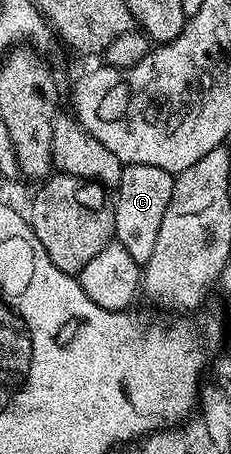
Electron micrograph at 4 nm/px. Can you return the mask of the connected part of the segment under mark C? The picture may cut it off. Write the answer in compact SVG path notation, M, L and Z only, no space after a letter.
M129 164L124 167L119 183L113 192L115 210L114 239L133 257L133 262L140 266L153 258L153 246L157 243L157 230L161 230L161 218L165 218L165 210L169 206L169 198L173 198L175 176L148 164Z

